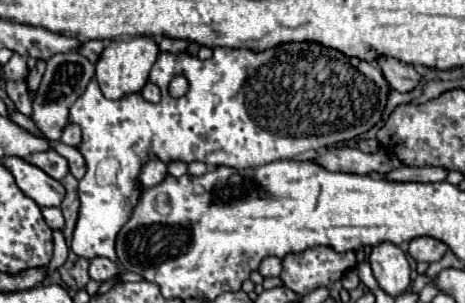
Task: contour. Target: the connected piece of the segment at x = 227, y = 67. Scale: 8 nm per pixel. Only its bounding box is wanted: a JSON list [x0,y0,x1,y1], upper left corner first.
[68,42,390,260]

